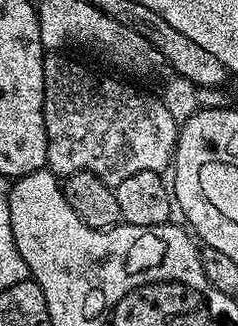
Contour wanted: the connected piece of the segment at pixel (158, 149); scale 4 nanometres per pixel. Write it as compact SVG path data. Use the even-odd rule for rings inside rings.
M50 53L44 58L44 125L48 137L48 157L46 167L59 177L72 173L87 171L96 173L100 181L109 187L117 187L120 181L132 177L132 173L145 171L165 172L171 166L174 148L178 146L180 125L164 109L161 98L157 94L145 95L118 79L108 76L98 76L96 72L73 63L62 53Z

